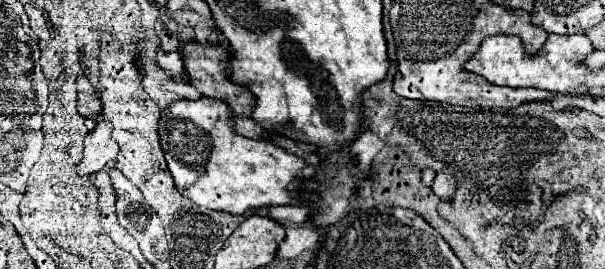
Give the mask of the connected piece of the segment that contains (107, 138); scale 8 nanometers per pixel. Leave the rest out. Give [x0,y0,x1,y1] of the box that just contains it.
[77,119,119,175]

